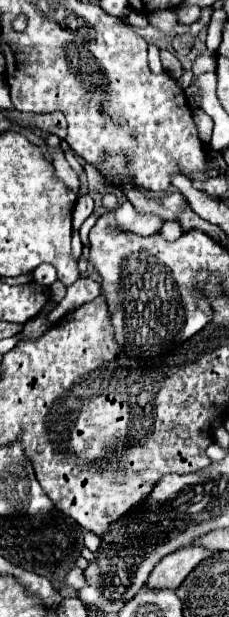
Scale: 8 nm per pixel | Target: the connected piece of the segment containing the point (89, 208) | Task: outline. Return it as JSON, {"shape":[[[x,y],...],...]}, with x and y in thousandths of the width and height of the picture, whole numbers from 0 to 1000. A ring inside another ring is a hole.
{"shape":[[[354,316],[336,321],[336,332],[314,345],[314,368],[345,373],[367,358],[406,345],[410,326],[380,316]]]}

